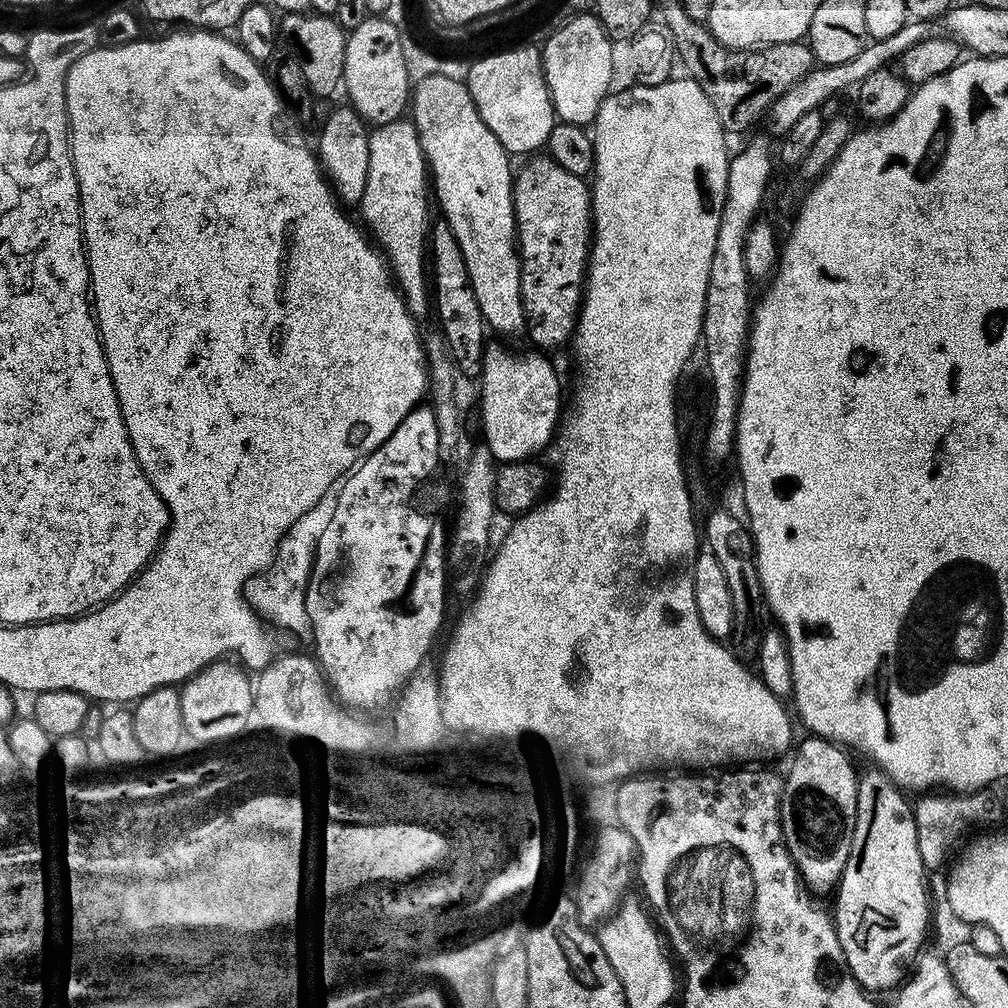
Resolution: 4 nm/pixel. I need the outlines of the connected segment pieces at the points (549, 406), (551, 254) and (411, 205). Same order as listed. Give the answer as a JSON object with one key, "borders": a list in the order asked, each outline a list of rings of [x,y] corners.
{"borders":[[[[489,343],[485,347],[483,370],[480,375],[480,397],[478,413],[482,418],[482,436],[484,443],[494,455],[495,461],[508,463],[510,461],[527,460],[542,451],[557,433],[562,411],[562,388],[555,368],[543,353],[531,350],[526,354],[514,354],[498,344]]],[[[536,154],[524,169],[517,171],[512,185],[512,201],[514,202],[514,214],[516,215],[516,239],[518,241],[518,251],[520,253],[520,297],[524,303],[524,318],[526,321],[526,336],[533,340],[535,347],[540,350],[546,348],[560,348],[573,339],[576,331],[577,316],[580,314],[582,297],[585,289],[585,275],[588,270],[589,249],[593,241],[593,221],[592,221],[592,194],[585,177],[570,174],[570,170],[562,170],[558,162],[554,162],[547,154]]],[[[401,118],[392,123],[377,125],[369,133],[368,141],[370,142],[369,173],[366,176],[366,189],[358,205],[358,210],[361,210],[362,216],[365,220],[363,220],[363,223],[367,226],[369,233],[375,240],[375,243],[384,253],[385,259],[388,261],[389,267],[393,272],[393,277],[395,278],[397,285],[399,286],[407,302],[407,308],[409,309],[412,306],[424,306],[424,290],[428,286],[428,272],[426,269],[426,245],[428,242],[428,229],[426,230],[426,222],[428,220],[428,200],[430,204],[430,192],[428,189],[427,160],[424,157],[424,152],[421,150],[420,135],[417,134],[416,125],[413,122],[411,122],[409,119]]]]}

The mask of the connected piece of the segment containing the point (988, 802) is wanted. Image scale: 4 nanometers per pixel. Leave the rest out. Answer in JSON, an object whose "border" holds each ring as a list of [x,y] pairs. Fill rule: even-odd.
{"border":[[[932,790],[920,801],[915,801],[912,813],[916,819],[918,851],[925,869],[940,868],[944,859],[952,852],[952,847],[979,824],[988,824],[996,816],[996,804],[988,797],[987,791],[953,792],[951,790]]]}

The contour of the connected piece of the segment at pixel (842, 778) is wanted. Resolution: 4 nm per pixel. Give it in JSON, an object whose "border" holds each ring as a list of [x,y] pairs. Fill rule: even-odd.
{"border":[[[809,735],[807,739],[795,745],[788,776],[786,772],[783,777],[780,825],[784,830],[784,845],[796,863],[801,881],[813,893],[831,893],[850,858],[858,802],[858,768],[852,765],[848,757],[851,755],[841,745],[821,736]]]}

